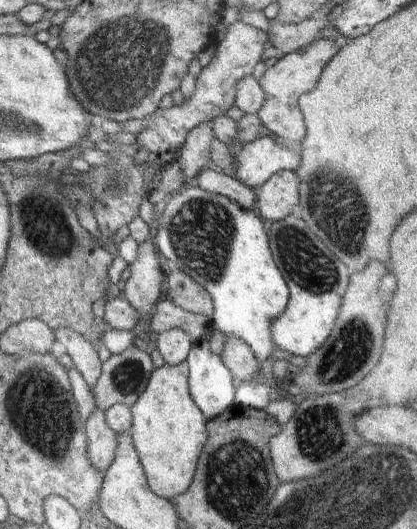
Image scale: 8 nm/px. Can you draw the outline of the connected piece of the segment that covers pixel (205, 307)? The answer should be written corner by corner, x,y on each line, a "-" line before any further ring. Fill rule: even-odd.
180,269
168,274
167,293
181,309
211,319
215,307
210,293

